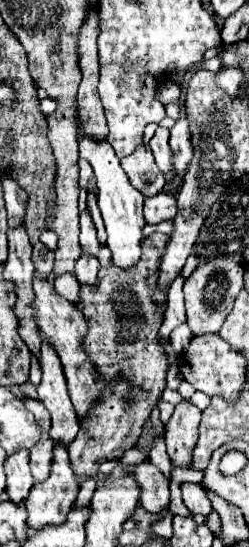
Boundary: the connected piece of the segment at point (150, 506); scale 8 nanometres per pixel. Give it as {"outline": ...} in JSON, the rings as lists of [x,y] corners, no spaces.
{"outline":[[[153,463],[137,465],[137,481],[141,483],[141,507],[159,515],[169,507],[169,481]]]}

